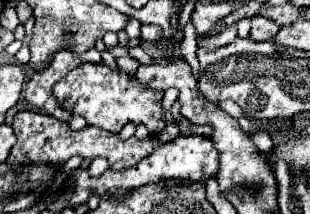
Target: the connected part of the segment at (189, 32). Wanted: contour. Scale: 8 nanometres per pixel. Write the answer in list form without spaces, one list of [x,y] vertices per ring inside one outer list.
[[[189,21],[183,29],[184,39],[180,46],[180,55],[189,63],[191,66],[195,79],[199,80],[199,72],[201,72],[200,62],[197,58],[197,37],[196,31]]]

